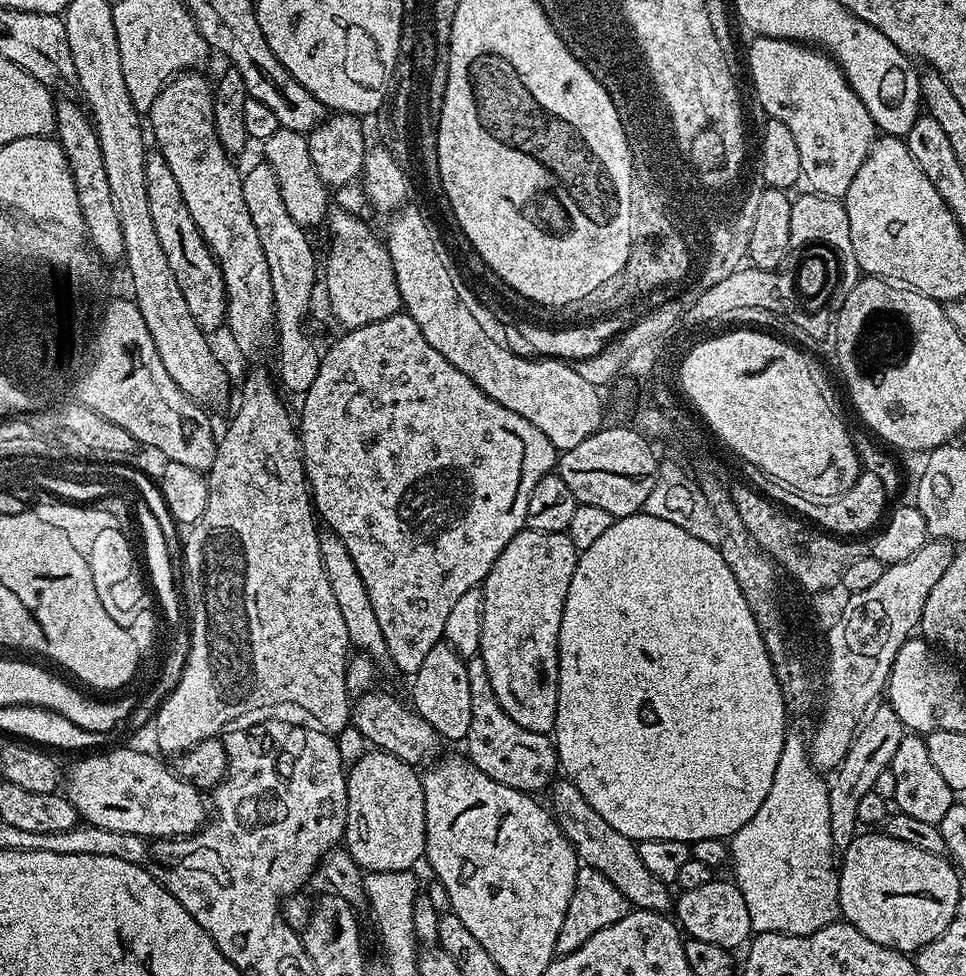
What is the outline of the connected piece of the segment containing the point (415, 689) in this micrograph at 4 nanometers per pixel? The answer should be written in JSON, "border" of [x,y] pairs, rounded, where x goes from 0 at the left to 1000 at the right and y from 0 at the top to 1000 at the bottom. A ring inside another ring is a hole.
{"border":[[[453,659],[445,670],[441,670],[437,682],[433,682],[425,697],[425,724],[438,738],[445,740],[457,759],[483,759],[487,748],[487,691],[481,673],[474,671],[465,660]]]}

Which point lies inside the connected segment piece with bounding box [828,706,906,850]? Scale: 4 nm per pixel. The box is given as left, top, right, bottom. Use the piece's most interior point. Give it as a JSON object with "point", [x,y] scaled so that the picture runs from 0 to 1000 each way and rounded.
{"point":[903,768]}

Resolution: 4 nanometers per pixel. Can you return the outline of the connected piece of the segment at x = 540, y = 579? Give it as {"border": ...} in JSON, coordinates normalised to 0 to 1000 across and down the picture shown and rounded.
{"border":[[[543,540],[535,549],[528,551],[528,555],[524,555],[524,564],[520,564],[520,568],[516,568],[507,588],[503,588],[499,599],[501,609],[499,613],[499,658],[497,659],[495,674],[499,678],[503,678],[503,691],[507,691],[507,703],[511,703],[511,711],[516,715],[520,727],[524,727],[524,732],[528,732],[528,736],[532,736],[532,740],[536,740],[536,744],[540,744],[550,750],[567,752],[576,744],[576,701],[580,698],[578,695],[578,686],[580,685],[580,642],[582,641],[582,629],[586,621],[586,609],[590,605],[590,592],[594,592],[597,573],[596,560],[594,555],[590,555],[587,545],[558,545],[552,541]]]}

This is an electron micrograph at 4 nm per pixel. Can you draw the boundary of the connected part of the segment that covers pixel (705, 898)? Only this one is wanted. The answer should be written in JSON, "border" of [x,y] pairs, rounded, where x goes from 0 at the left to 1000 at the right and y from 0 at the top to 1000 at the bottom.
{"border":[[[738,900],[735,904],[731,904],[731,908],[707,912],[703,917],[698,922],[701,943],[699,946],[709,956],[712,954],[711,958],[715,962],[739,965],[739,969],[762,973],[766,966],[769,968],[780,958],[776,932],[772,932],[772,920],[768,920],[768,912],[757,901]]]}

